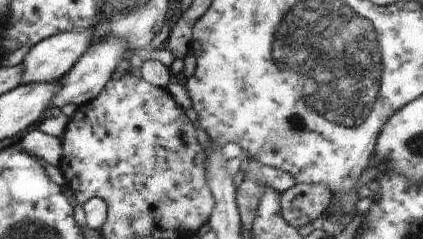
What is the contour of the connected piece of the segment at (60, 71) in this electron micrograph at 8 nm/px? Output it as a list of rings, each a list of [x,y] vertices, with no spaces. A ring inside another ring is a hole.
[[[73,29],[57,33],[35,44],[22,59],[23,83],[53,83],[79,63],[92,43],[93,29]]]

